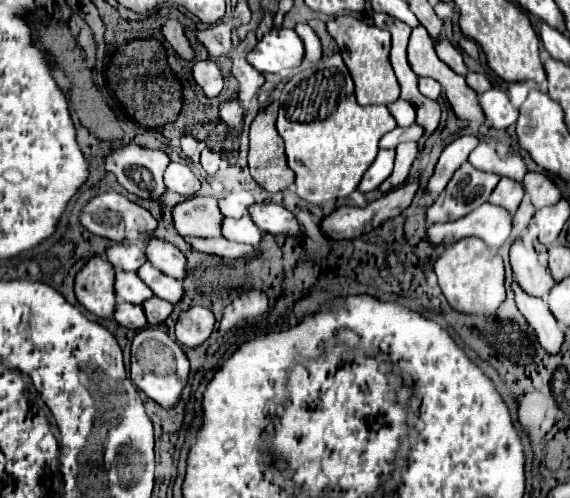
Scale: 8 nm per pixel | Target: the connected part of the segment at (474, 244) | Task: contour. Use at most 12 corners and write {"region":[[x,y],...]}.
{"region":[[457,240],[433,270],[447,302],[491,316],[505,300],[503,260]]}

